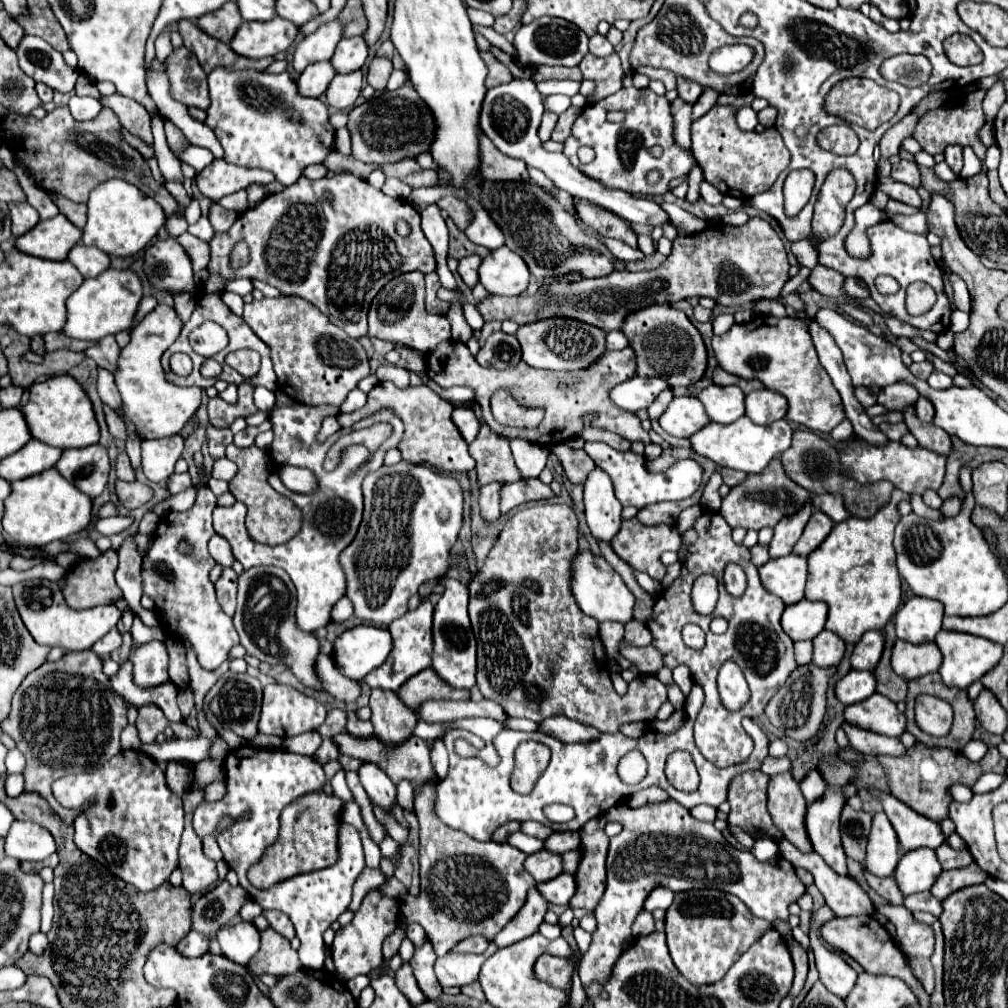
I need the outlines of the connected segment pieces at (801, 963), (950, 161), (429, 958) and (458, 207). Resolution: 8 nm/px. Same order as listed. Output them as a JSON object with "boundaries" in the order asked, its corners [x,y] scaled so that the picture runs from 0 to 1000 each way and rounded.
{"boundaries":[[[[787,934],[787,936],[783,936],[783,945],[789,955],[789,971],[787,971],[787,979],[783,983],[783,989],[791,989],[793,983],[797,981],[797,975],[801,969],[801,941],[795,936]]],[[[939,146],[938,148],[938,162],[947,170],[951,172],[953,166],[955,166],[955,156],[953,156],[953,146]]],[[[422,936],[418,941],[412,941],[412,947],[408,949],[408,959],[410,959],[410,965],[412,965],[412,971],[416,973],[416,979],[420,981],[422,989],[424,991],[434,991],[438,983],[438,977],[432,969],[432,963],[430,963],[430,957],[432,957],[432,945],[430,945],[430,939],[426,936]]],[[[439,195],[438,199],[434,199],[434,205],[439,207],[439,209],[443,209],[443,213],[451,219],[451,223],[455,227],[463,225],[463,219],[467,217],[467,213],[463,211],[463,205],[457,203],[455,197],[451,197],[451,195]]]]}

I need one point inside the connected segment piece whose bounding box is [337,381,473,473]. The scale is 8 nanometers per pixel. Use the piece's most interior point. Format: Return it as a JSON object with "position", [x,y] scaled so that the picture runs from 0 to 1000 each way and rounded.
{"position":[427,435]}

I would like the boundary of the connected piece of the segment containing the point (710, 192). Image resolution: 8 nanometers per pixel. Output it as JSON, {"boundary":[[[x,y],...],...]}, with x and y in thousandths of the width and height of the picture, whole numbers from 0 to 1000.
{"boundary":[[[701,180],[695,182],[695,195],[697,195],[699,201],[703,201],[703,203],[715,203],[715,197],[717,197],[715,189],[709,188],[707,184],[703,184]]]}

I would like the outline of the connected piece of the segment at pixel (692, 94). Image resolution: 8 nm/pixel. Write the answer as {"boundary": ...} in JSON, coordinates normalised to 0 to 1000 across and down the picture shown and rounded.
{"boundary":[[[672,76],[672,92],[680,102],[688,104],[693,98],[693,94],[697,92],[697,88],[693,84],[689,84],[688,80],[678,80],[678,76]]]}

